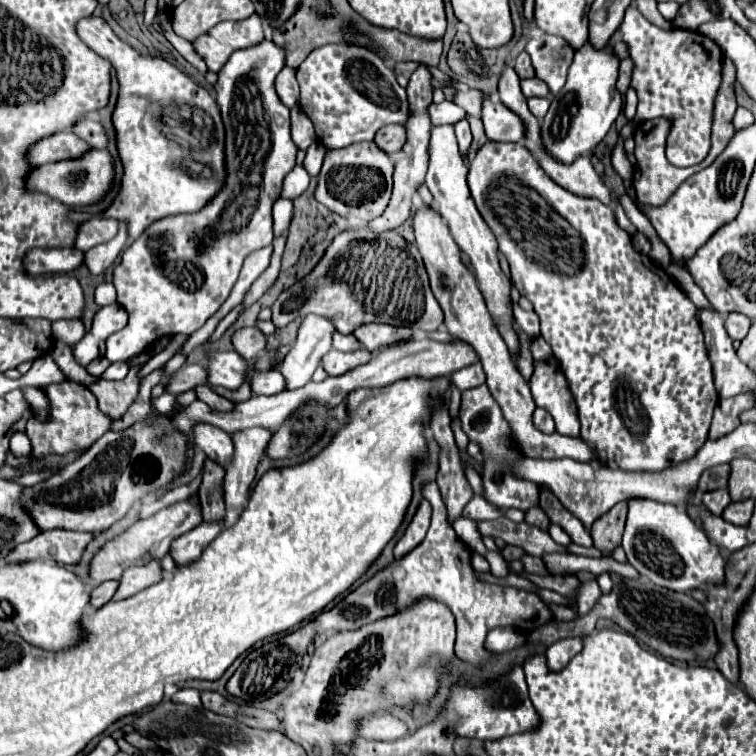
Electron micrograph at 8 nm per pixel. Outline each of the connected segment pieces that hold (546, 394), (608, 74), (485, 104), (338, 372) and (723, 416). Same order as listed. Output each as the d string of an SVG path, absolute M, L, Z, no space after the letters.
M536 362L532 374L532 396L536 406L546 408L556 418L556 430L566 436L580 434L578 412L570 388L566 386L566 376L558 366L548 362Z
M586 44L582 46L582 50L574 54L574 62L568 70L568 80L564 88L550 100L550 108L544 120L540 122L542 146L552 158L556 158L562 164L572 164L578 156L590 154L598 146L598 142L606 136L606 132L622 112L622 96L616 90L616 78L618 78L618 58L610 52L608 46L604 50L594 50L590 44Z
M482 94L482 124L490 142L524 142L526 126L518 114L504 106L496 96Z
M366 348L354 350L354 352L338 352L338 350L330 350L324 358L322 358L322 366L330 376L342 376L350 370L354 370L356 366L368 364L372 358L372 354Z
M738 394L732 398L720 398L718 406L714 410L712 426L710 426L710 438L720 438L724 434L730 434L740 426L740 414L748 408L752 408L752 396L750 394Z

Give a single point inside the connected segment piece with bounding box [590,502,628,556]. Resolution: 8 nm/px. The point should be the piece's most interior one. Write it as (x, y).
(606, 532)

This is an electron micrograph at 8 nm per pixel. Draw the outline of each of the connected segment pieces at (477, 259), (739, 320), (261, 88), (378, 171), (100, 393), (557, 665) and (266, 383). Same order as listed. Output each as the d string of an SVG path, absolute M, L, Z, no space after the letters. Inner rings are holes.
M434 126L432 140L430 140L430 168L426 174L426 186L434 196L434 208L440 212L440 216L448 224L450 234L454 236L456 244L460 246L462 254L470 258L474 272L476 272L478 286L488 304L488 310L490 310L492 318L498 322L498 330L500 330L504 342L508 342L510 354L514 358L514 354L518 352L518 338L516 338L516 332L512 330L510 282L504 276L504 272L500 270L498 254L496 254L498 242L496 242L492 230L486 226L486 222L482 222L482 216L478 214L478 210L474 206L474 200L472 200L468 184L466 184L466 174L468 174L468 168L464 166L464 162L460 158L454 128L452 126Z
M728 314L726 316L726 322L724 322L724 328L728 332L728 336L732 340L742 340L746 334L748 334L748 328L750 328L750 320L744 316L744 314Z
M264 40L254 48L236 50L228 58L228 62L218 70L218 82L214 84L214 90L216 90L216 104L220 108L224 130L226 130L224 186L198 212L174 214L174 216L152 222L142 232L142 236L122 252L122 260L118 266L114 266L114 274L112 274L112 284L118 292L118 304L100 308L94 316L92 328L72 348L74 358L80 366L88 366L94 358L104 356L104 342L106 342L106 358L110 362L126 362L132 356L144 352L158 338L168 338L179 333L190 335L196 332L198 328L204 326L204 322L212 314L216 314L216 310L230 296L230 290L238 280L244 258L252 250L272 244L272 238L274 238L272 204L280 196L284 176L296 164L296 150L298 150L290 138L290 110L280 102L274 90L274 78L284 68L282 58L284 58L282 50L278 50L272 42Z
M356 142L346 150L330 150L326 152L314 198L340 216L370 222L378 218L388 206L392 192L392 172L394 162L382 154L374 142Z
M132 366L128 376L120 382L98 378L96 382L88 386L90 392L98 398L100 410L108 414L112 420L118 420L128 410L128 406L134 402L138 394L138 382L140 382L138 370L140 366Z
M584 634L572 636L572 638L562 638L562 640L554 642L546 650L550 670L562 670L576 654L582 652L582 648L584 648Z
M254 364L248 366L244 380L250 384L254 394L264 394L264 396L272 396L284 390L284 378L280 372L276 370L256 370Z

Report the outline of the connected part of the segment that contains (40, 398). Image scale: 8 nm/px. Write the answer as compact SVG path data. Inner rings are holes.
M24 386L24 388L22 388L22 394L24 394L24 398L30 402L30 406L34 408L34 414L36 414L38 418L46 420L46 418L48 418L48 398L46 398L46 394L40 392L40 390L34 388L34 386Z

